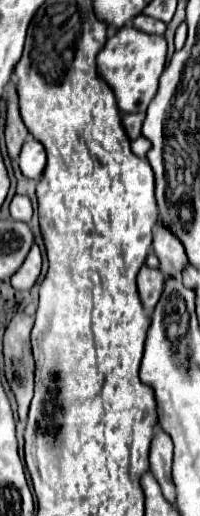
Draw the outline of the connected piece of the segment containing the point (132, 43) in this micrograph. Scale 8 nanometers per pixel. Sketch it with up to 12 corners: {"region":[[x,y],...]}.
{"region":[[121,27],[97,71],[121,113],[145,113],[167,41]]}

